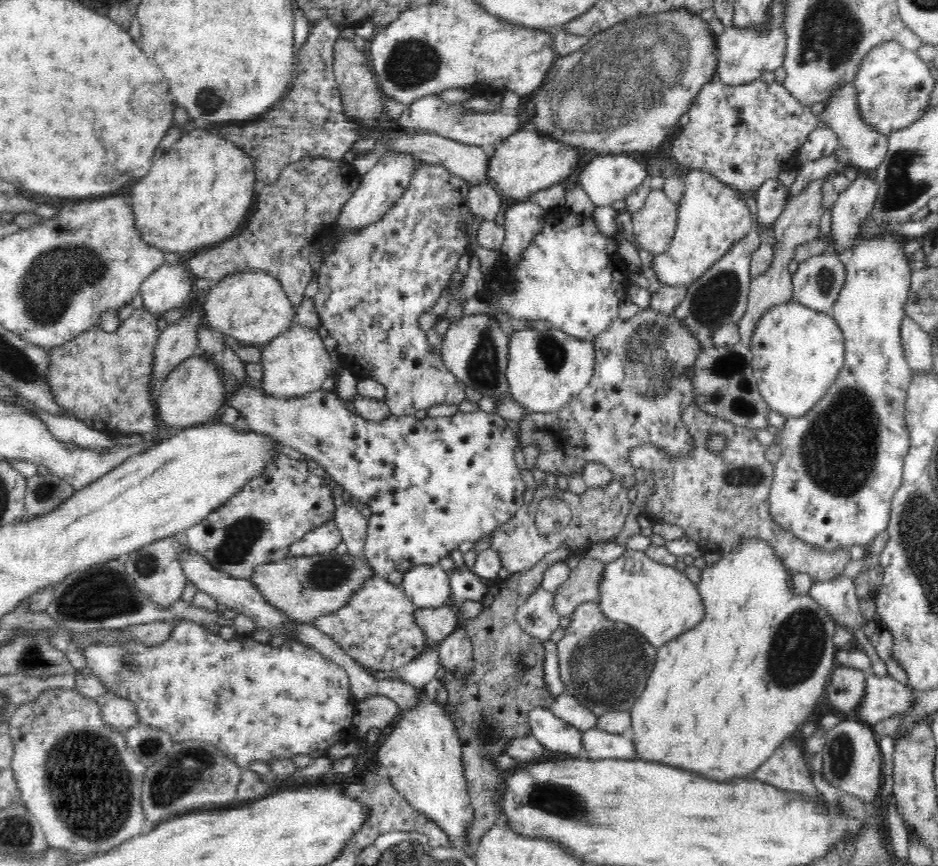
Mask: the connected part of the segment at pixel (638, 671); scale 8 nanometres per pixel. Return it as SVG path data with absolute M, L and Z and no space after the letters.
M598 599L580 603L569 616L564 636L557 642L560 680L565 693L573 696L585 709L597 718L612 710L629 710L646 686L655 665L657 647L652 646L635 628L614 622L604 615Z

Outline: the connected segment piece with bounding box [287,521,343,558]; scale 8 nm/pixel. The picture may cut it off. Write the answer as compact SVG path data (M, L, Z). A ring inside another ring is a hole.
M329 521L318 529L312 529L310 533L304 534L299 541L293 542L289 546L287 556L291 558L328 554L333 552L340 542L343 542L343 538L336 523Z

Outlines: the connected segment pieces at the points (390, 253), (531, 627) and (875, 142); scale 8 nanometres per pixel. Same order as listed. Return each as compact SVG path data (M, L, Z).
M430 163L423 164L410 181L410 186L402 194L402 198L395 205L387 210L376 222L369 223L365 227L358 227L351 235L338 235L334 248L324 258L320 270L315 273L318 279L318 292L313 298L314 309L318 312L322 326L328 330L328 334L337 342L335 350L340 354L340 361L343 369L350 370L357 378L368 378L380 382L386 389L385 403L389 406L392 414L405 415L414 414L417 410L425 410L437 404L459 405L465 399L467 387L444 365L441 351L428 342L426 333L418 325L418 318L430 311L435 305L436 300L441 296L440 293L449 284L451 275L457 270L460 257L464 257L469 240L465 236L463 227L467 223L473 222L475 215L468 206L467 196L470 186L465 184L461 178L454 177L443 166Z
M542 587L528 597L516 612L516 620L525 632L541 640L547 640L559 626L553 594Z
M848 82L843 85L825 103L825 110L820 112L819 117L830 123L831 129L837 134L842 159L858 171L865 171L866 174L874 175L880 162L886 158L887 137L873 132L872 128L866 128L862 124L860 117L858 117L857 99L854 97L853 83Z

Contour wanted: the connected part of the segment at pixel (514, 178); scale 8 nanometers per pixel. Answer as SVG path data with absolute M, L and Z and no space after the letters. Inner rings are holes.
M533 127L513 131L498 143L488 158L488 174L494 188L505 201L526 201L530 194L546 190L570 178L580 166L580 148L555 139Z

